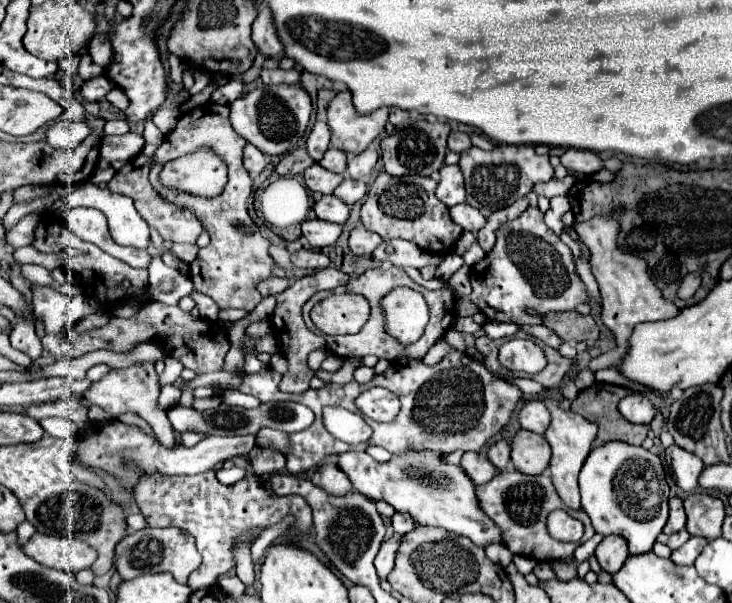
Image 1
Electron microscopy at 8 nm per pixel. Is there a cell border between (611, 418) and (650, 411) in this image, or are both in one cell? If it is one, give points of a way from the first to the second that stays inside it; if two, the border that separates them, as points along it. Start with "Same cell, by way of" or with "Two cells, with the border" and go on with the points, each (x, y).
Two cells, with the border (629, 395), (620, 400), (618, 408), (619, 411), (622, 413), (622, 416), (624, 416), (626, 420), (629, 420), (634, 424), (650, 425)

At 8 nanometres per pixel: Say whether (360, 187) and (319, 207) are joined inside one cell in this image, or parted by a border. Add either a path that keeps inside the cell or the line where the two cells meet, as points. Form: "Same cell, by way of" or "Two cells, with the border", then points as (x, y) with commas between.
Two cells, with the border (333, 194), (334, 196), (336, 196), (336, 198), (339, 198), (340, 200), (342, 200), (342, 202), (345, 202), (349, 207), (351, 207)

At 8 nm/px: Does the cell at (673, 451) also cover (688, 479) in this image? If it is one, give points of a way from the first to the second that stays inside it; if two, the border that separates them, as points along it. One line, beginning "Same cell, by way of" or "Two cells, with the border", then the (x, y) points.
Same cell, by way of (682, 465)

